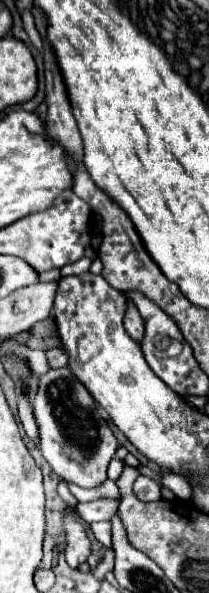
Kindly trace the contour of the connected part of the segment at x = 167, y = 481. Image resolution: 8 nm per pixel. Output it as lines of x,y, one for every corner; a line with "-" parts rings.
175,473
163,474
161,486
173,491
177,497
184,500
188,500
192,496
192,488
182,475
176,475

